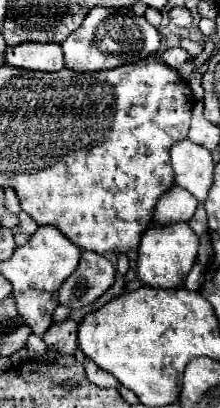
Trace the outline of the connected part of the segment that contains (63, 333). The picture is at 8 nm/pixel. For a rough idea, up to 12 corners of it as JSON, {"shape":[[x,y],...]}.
{"shape":[[78,322],[52,324],[44,342],[52,352],[74,354]]}

